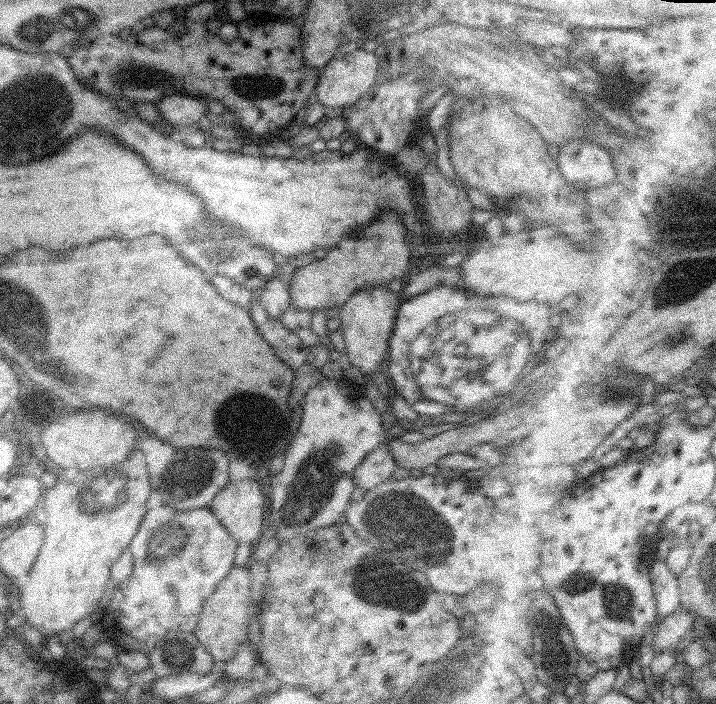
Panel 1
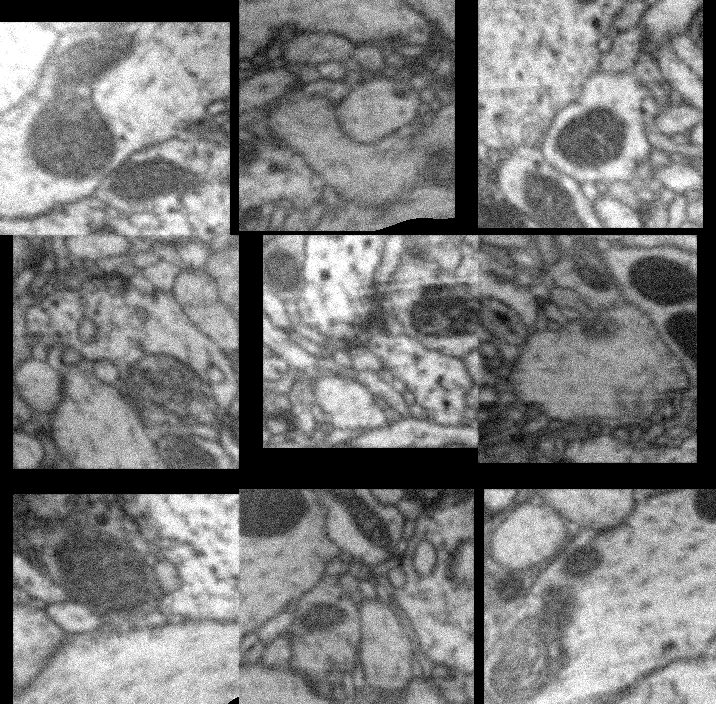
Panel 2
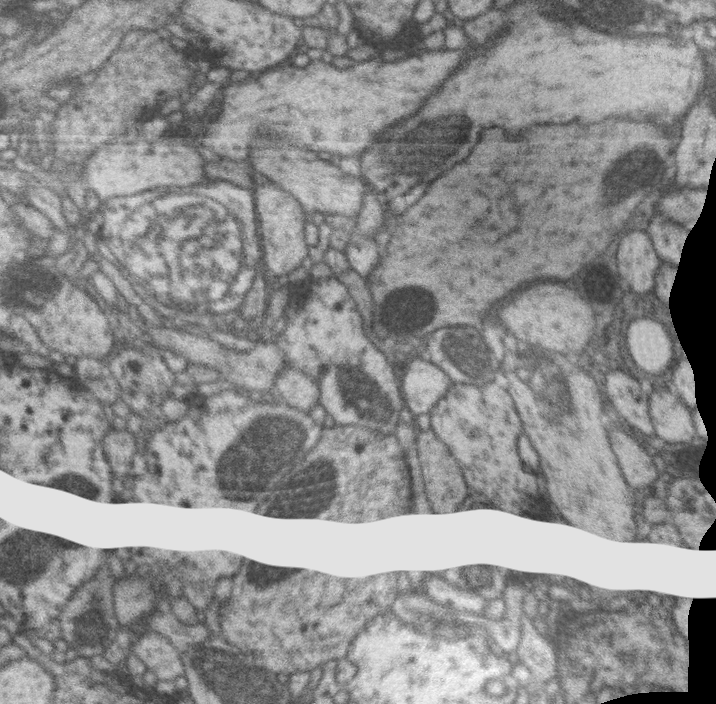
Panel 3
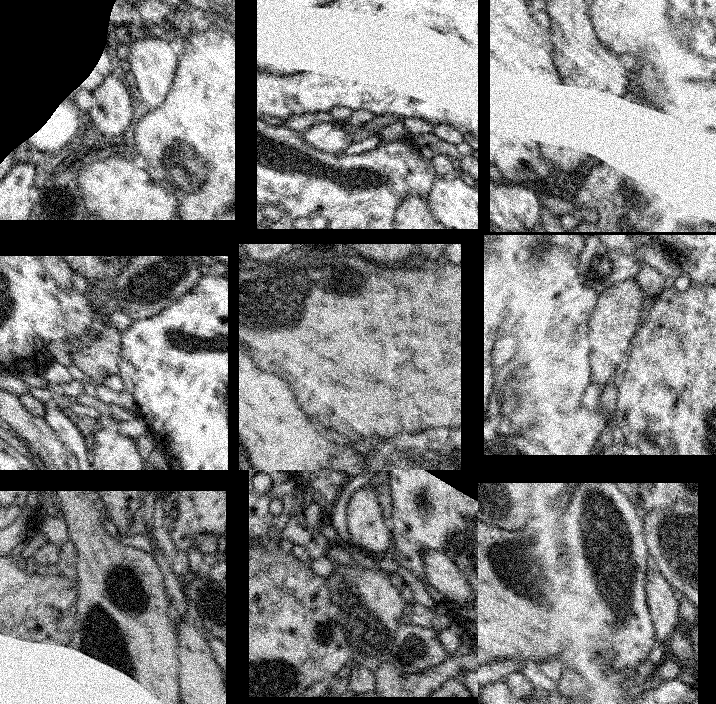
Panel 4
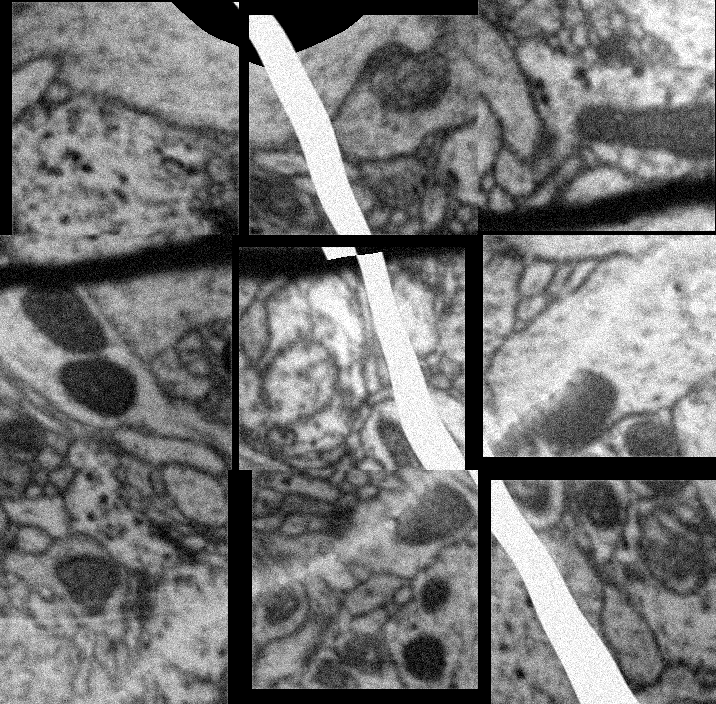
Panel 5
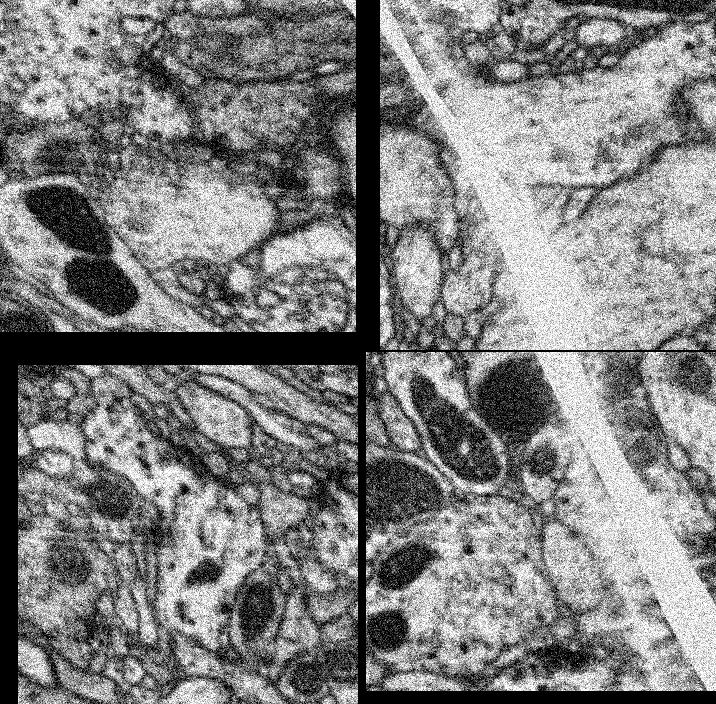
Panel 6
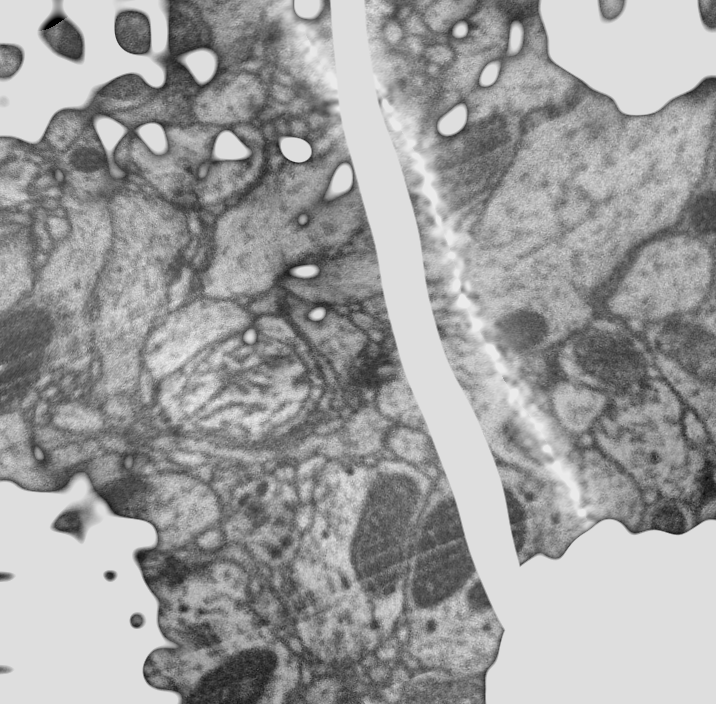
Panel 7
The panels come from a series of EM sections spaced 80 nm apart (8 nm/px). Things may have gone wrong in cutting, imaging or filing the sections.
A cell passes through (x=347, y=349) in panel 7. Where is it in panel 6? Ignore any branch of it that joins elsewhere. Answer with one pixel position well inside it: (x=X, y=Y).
(x=417, y=270)

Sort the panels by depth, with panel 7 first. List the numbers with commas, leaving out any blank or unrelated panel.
7, 3, 1, 4, 6, 5, 2

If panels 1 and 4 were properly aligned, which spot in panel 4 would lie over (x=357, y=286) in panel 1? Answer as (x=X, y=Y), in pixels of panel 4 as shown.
(x=595, y=25)

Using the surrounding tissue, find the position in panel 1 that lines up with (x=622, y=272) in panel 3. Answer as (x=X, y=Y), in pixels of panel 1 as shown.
(x=15, y=400)

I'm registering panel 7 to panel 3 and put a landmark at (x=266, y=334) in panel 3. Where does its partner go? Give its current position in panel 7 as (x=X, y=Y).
(x=353, y=406)

